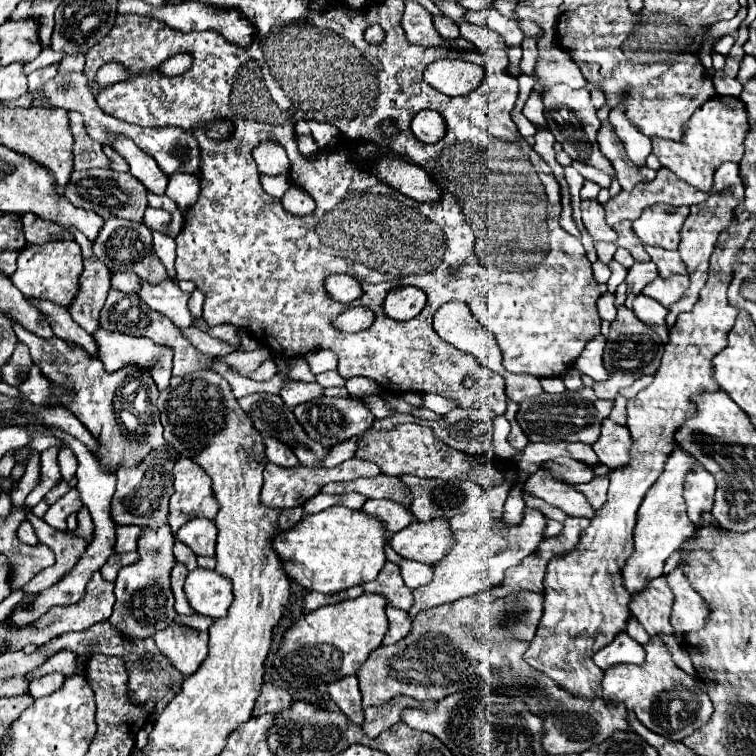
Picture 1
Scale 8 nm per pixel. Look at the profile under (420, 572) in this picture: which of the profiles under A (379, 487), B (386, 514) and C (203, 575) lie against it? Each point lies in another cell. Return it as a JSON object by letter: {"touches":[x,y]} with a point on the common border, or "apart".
{"A":"apart","B":"apart","C":"apart"}

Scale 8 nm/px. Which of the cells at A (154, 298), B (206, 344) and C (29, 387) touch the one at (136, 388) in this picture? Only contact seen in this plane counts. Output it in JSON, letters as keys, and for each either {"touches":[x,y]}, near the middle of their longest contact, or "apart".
{"A":"apart","B":"apart","C":{"touches":[41,371]}}

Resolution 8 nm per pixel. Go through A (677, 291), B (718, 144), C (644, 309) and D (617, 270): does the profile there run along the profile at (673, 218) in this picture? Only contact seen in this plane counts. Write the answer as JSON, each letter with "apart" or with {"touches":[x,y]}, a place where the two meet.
{"A":"apart","B":"apart","C":"apart","D":"apart"}

